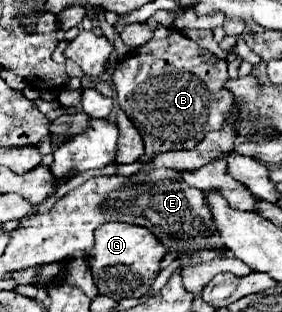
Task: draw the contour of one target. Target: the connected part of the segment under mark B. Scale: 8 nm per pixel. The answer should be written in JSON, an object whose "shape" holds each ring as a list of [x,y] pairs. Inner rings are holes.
{"shape":[[[157,27],[151,43],[137,49],[131,57],[117,63],[113,71],[113,85],[117,91],[119,107],[127,113],[145,141],[145,157],[153,159],[159,153],[175,149],[193,149],[209,131],[219,131],[225,115],[231,111],[231,93],[223,89],[227,77],[227,61],[201,49],[195,41],[187,39],[177,29]]]}

